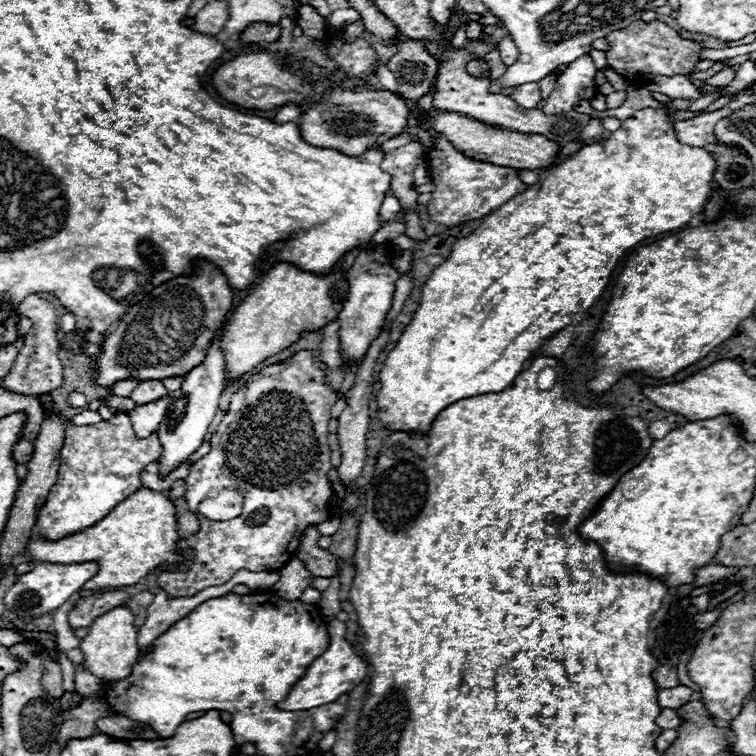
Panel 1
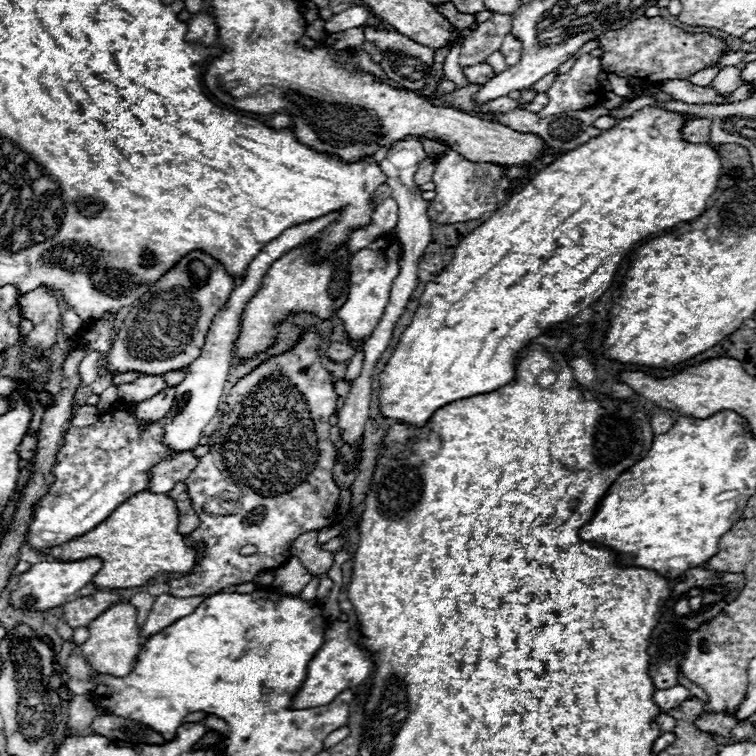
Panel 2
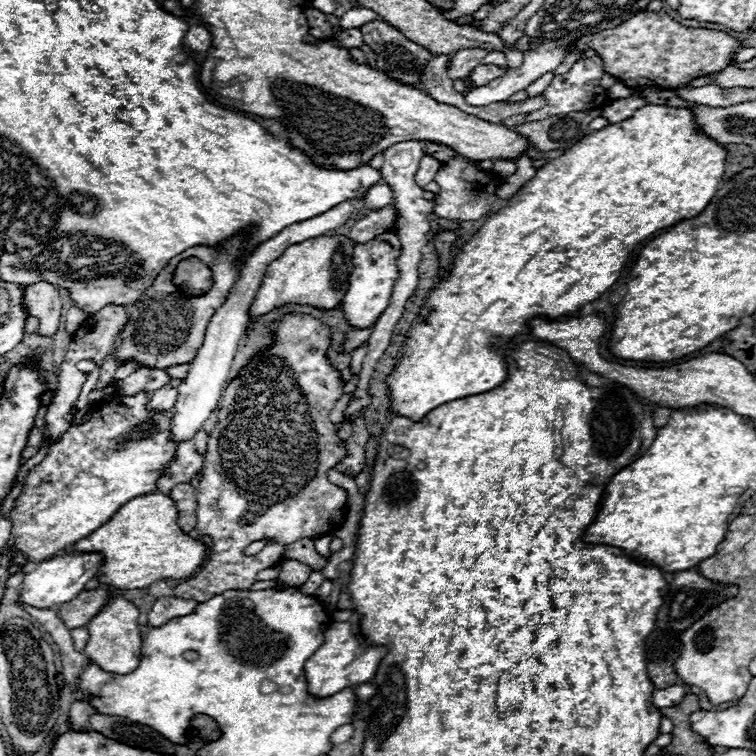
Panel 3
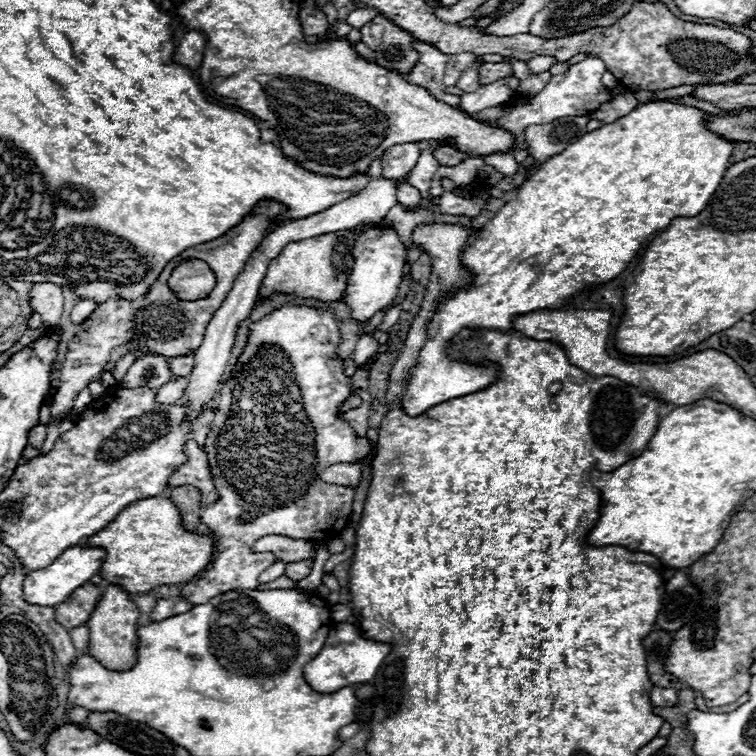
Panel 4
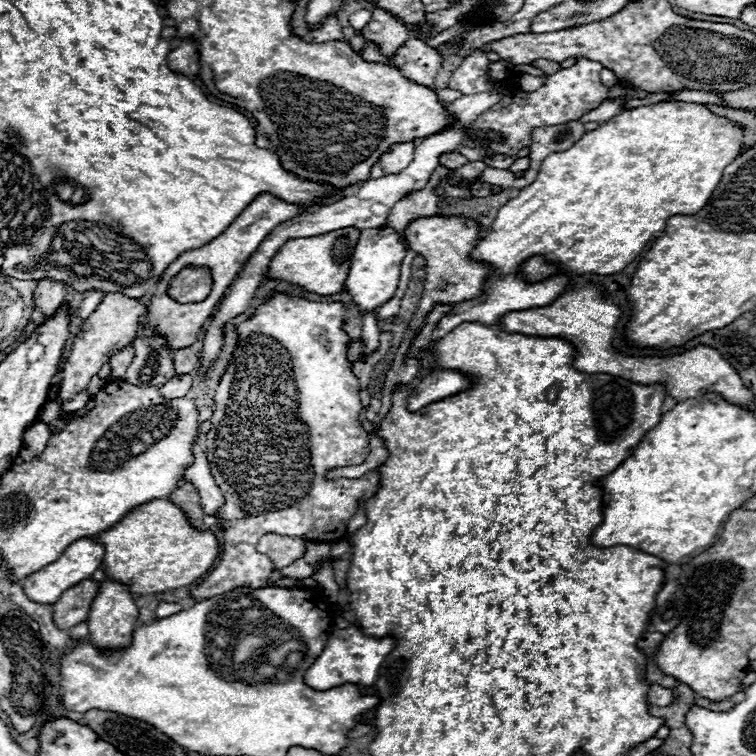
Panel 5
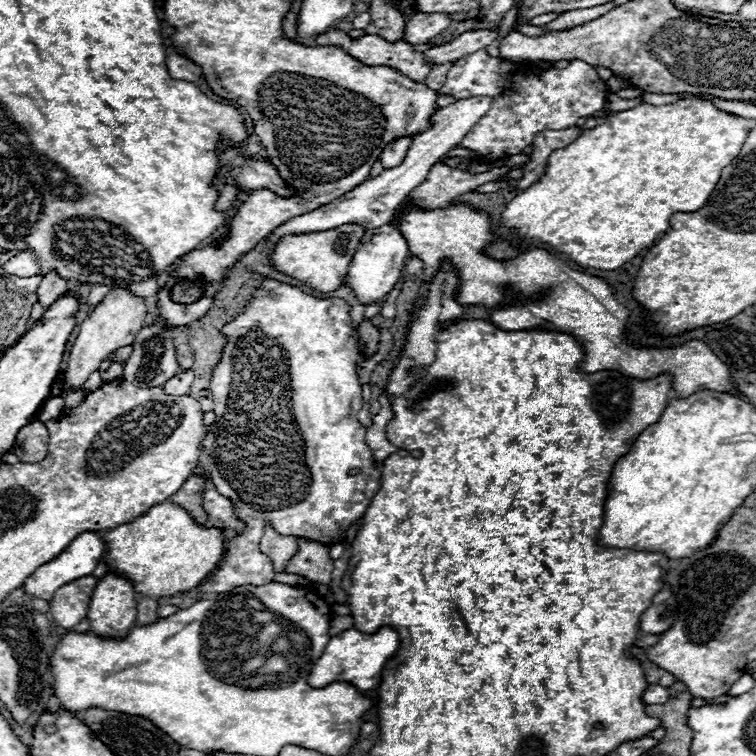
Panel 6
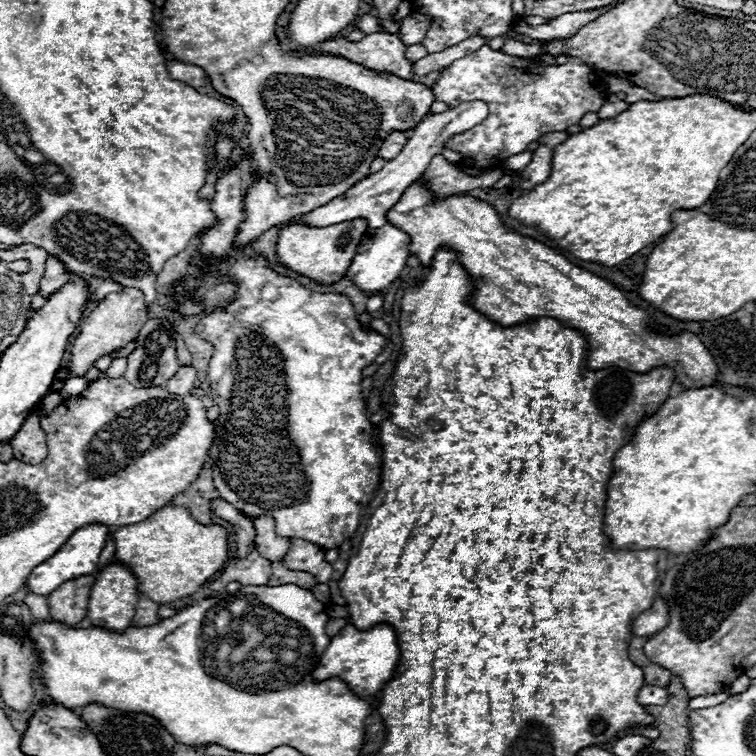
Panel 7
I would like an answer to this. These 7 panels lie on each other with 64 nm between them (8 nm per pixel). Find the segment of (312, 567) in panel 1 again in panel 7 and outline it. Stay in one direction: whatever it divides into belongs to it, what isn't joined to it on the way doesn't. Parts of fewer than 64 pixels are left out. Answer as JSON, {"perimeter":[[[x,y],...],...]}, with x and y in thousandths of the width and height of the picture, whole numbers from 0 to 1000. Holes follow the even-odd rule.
{"perimeter":[[[349,683],[349,685],[331,685],[336,698],[339,698],[339,728],[354,738],[354,741],[373,741],[373,735],[378,733],[381,728],[381,712],[373,712],[373,709],[365,709],[362,704],[362,690],[357,683]]]}

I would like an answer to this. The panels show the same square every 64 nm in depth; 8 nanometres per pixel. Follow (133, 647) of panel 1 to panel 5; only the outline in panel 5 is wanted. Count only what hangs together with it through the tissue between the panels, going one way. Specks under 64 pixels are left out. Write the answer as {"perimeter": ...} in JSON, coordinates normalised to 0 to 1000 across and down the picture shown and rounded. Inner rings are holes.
{"perimeter":[[[140,767],[132,772],[132,780],[119,802],[119,812],[114,820],[116,831],[119,831],[119,847],[132,857],[146,857],[146,860],[164,857],[175,847],[175,836],[180,831],[180,817],[183,817],[183,804],[177,799],[172,778],[167,772]]]}

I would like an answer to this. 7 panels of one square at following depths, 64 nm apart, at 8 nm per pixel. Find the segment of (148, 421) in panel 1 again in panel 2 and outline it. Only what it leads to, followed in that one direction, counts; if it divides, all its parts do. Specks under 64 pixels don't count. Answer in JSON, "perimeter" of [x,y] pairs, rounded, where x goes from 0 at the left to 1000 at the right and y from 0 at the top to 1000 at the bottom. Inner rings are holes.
{"perimeter":[[[220,511],[220,516],[214,516],[212,521],[204,521],[201,526],[185,532],[180,537],[180,550],[188,556],[214,556],[228,540],[230,526],[233,526],[233,513]]]}

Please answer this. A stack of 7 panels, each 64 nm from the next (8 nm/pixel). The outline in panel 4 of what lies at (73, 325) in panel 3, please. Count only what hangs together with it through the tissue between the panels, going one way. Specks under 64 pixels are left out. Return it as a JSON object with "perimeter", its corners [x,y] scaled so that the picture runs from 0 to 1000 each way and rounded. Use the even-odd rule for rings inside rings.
{"perimeter":[[[106,397],[98,405],[98,410],[95,410],[95,426],[114,423],[122,415],[122,410],[127,410],[127,399],[122,399],[122,397]]]}

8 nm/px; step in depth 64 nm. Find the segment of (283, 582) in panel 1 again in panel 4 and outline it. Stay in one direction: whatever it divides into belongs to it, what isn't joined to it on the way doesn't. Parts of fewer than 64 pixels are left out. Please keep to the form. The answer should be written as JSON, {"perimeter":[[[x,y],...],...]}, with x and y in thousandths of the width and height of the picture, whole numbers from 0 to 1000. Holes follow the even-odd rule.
{"perimeter":[[[399,741],[399,743],[386,743],[386,746],[378,746],[378,762],[386,765],[386,767],[399,767],[410,759],[413,754],[413,741]]]}

